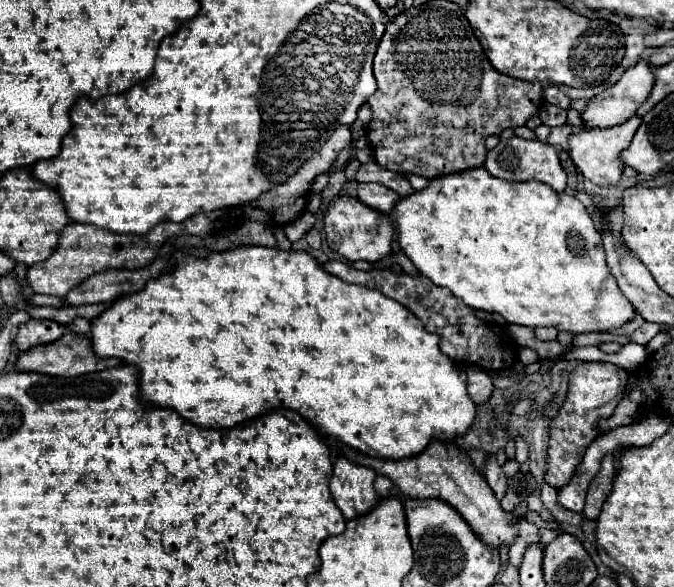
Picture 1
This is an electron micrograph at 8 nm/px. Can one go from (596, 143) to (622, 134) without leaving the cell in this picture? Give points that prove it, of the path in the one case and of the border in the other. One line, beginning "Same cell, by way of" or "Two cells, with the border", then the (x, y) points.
Same cell, by way of (616, 142)

